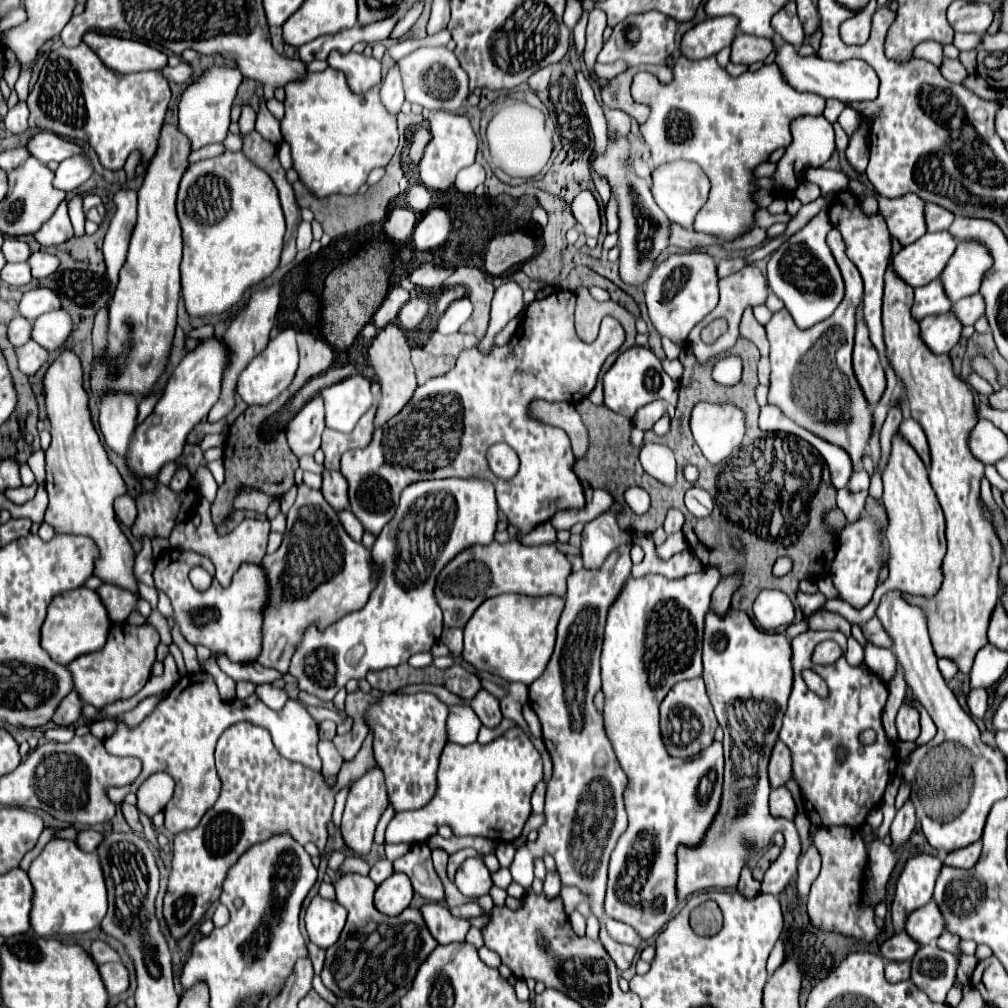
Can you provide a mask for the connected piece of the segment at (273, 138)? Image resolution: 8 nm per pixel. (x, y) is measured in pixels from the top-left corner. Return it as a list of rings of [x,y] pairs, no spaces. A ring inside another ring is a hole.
[[[261,103],[261,111],[257,113],[257,123],[255,123],[255,131],[269,143],[273,143],[275,147],[281,145],[283,137],[279,131],[279,121],[267,111],[265,103]]]

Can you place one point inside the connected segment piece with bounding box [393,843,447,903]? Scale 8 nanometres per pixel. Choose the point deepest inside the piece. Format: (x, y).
(417, 865)

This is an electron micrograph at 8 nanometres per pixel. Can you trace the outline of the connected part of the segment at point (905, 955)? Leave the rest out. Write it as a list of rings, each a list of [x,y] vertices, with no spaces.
[[[905,931],[893,935],[881,945],[881,957],[887,961],[909,961],[919,951],[919,943],[913,941]]]

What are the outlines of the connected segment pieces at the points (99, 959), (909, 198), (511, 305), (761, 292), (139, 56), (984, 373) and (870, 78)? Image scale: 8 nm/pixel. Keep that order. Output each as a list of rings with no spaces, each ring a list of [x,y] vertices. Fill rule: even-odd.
[[[93,941],[93,945],[91,945],[91,957],[99,965],[103,965],[103,963],[121,963],[119,953],[115,949],[111,949],[111,945],[107,945],[105,941]]]
[[[875,193],[875,199],[879,203],[879,215],[901,245],[911,245],[927,233],[925,201],[915,193],[907,193],[899,199],[887,199]]]
[[[515,281],[503,283],[493,297],[493,307],[491,307],[491,321],[487,335],[481,339],[479,349],[483,353],[489,353],[495,347],[495,337],[497,333],[513,319],[517,313],[523,309],[523,297],[521,297],[521,287]]]
[[[747,265],[745,269],[741,269],[741,271],[737,271],[737,273],[733,273],[733,275],[729,275],[729,277],[723,277],[721,281],[719,281],[719,291],[721,291],[721,299],[719,299],[719,305],[711,311],[711,315],[707,315],[699,325],[695,325],[695,329],[689,333],[689,337],[687,337],[687,345],[691,343],[691,349],[693,349],[693,355],[697,357],[697,361],[703,365],[703,363],[707,363],[707,361],[711,361],[713,357],[719,357],[721,353],[727,353],[729,349],[733,349],[733,345],[737,343],[737,337],[739,337],[739,323],[741,323],[741,317],[743,317],[743,311],[747,309],[747,307],[755,307],[755,305],[763,305],[765,301],[767,301],[767,295],[769,295],[769,287],[767,287],[767,279],[765,279],[765,275],[755,267],[755,265]],[[719,317],[723,317],[723,319],[727,319],[727,323],[729,323],[729,331],[725,333],[725,335],[721,335],[713,345],[705,345],[703,341],[701,341],[701,337],[699,337],[699,333],[701,333],[701,329],[703,327],[707,327],[713,319],[719,319]]]
[[[97,31],[85,33],[83,41],[99,53],[101,61],[117,73],[139,73],[149,69],[167,67],[167,55],[145,43],[133,39],[121,39],[117,35],[103,35]]]
[[[975,357],[975,359],[971,361],[971,367],[973,367],[973,371],[975,371],[977,375],[981,375],[983,379],[987,379],[987,381],[993,385],[995,391],[999,389],[997,375],[995,375],[995,367],[993,367],[987,359],[983,359],[983,357]]]
[[[783,43],[777,51],[777,65],[781,73],[787,77],[787,81],[797,89],[797,91],[807,91],[821,95],[825,99],[839,99],[843,103],[853,103],[853,101],[873,101],[877,97],[877,87],[879,79],[875,71],[865,63],[865,61],[823,61],[817,55],[811,57],[799,57],[797,49],[789,43]]]

